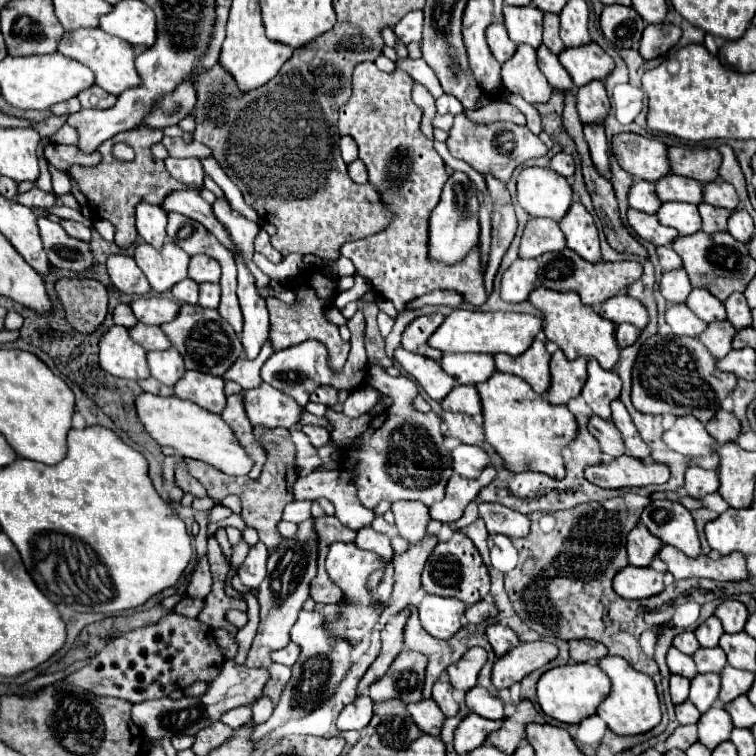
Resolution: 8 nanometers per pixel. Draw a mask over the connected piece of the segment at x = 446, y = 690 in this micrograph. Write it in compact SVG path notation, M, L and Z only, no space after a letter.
M442 674L440 680L434 684L432 698L436 700L436 704L440 706L444 716L454 716L458 712L458 702L454 700L452 692L454 692L454 688L452 688L452 684L448 680L448 674Z

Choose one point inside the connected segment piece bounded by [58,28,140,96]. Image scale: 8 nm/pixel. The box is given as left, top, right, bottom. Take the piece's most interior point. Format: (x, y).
(112, 60)

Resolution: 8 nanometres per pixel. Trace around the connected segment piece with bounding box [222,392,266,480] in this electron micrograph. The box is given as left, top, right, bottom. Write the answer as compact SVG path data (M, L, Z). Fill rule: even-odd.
M242 392L240 394L232 394L228 396L228 404L222 412L224 422L234 430L236 438L240 440L240 444L244 446L244 450L248 452L248 456L256 458L254 468L250 470L250 478L256 480L262 472L262 466L266 462L266 454L262 450L262 446L256 442L256 438L252 436L252 424L248 422L248 416L244 414L244 400L242 400Z

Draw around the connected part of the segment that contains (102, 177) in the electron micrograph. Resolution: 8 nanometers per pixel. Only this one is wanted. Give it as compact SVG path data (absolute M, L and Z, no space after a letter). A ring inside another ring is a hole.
M140 126L140 128L134 128L134 130L128 130L128 132L122 132L110 140L106 140L98 152L102 154L102 162L94 168L86 168L86 166L72 166L70 168L70 174L72 178L78 182L80 190L86 194L88 198L88 204L92 208L92 212L98 216L98 218L104 218L104 220L110 220L114 226L116 226L116 244L118 248L126 250L130 248L136 238L138 238L138 232L136 232L136 226L134 226L134 216L136 216L136 204L138 202L148 202L148 204L156 204L160 206L160 202L164 202L164 198L172 192L172 190L188 190L188 188L196 188L196 186L184 186L182 182L176 182L166 166L164 166L163 160L158 160L153 157L150 148L160 142L164 138L164 134L160 130L150 130L146 126ZM116 142L126 142L128 146L134 148L136 152L136 160L134 162L120 162L112 156L112 146Z

